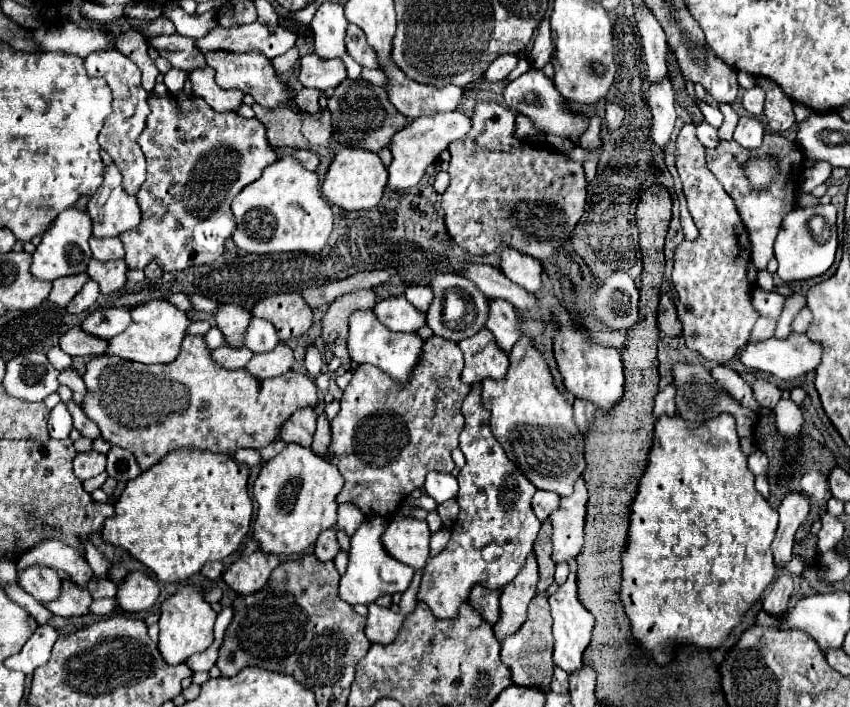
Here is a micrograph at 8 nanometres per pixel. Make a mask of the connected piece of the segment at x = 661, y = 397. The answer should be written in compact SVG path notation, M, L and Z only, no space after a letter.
M667 386L663 392L659 392L655 396L655 406L653 406L653 416L655 418L661 418L661 416L675 416L677 410L675 410L675 390L673 386Z

